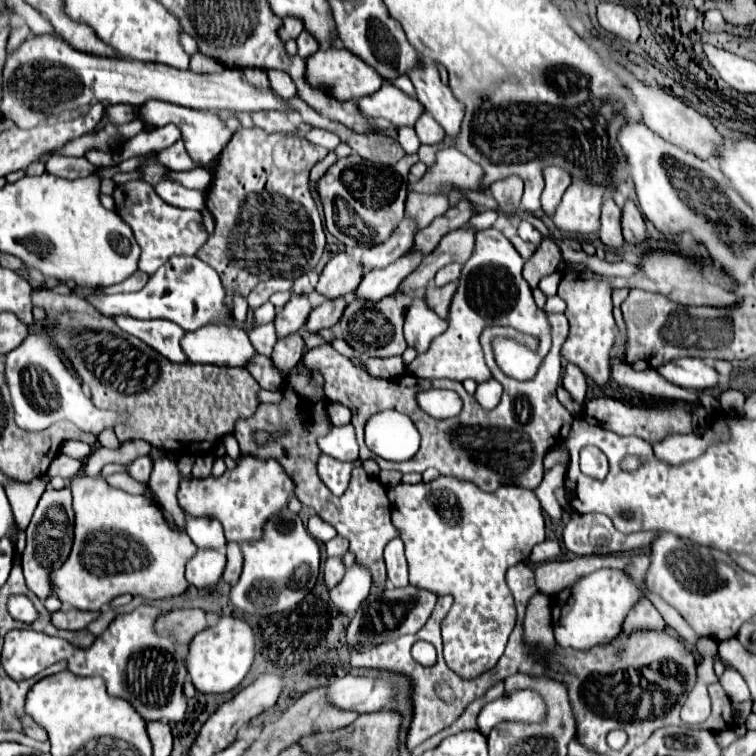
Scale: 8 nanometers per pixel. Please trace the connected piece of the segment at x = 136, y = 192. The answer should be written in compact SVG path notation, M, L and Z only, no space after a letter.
M130 181L126 185L116 185L112 199L116 203L116 213L132 227L134 237L142 247L138 267L148 275L156 273L156 269L162 267L172 255L196 255L196 251L208 239L208 233L202 227L200 211L176 209L160 201L160 197L156 197L154 193L154 187L146 181Z

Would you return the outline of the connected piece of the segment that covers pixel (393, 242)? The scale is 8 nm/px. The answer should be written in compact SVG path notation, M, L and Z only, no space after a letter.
M404 217L404 221L398 225L398 229L392 233L392 237L376 247L370 247L362 253L360 257L360 265L362 271L372 271L372 269L382 269L388 267L392 261L400 259L414 243L414 235L416 235L416 223L408 217Z

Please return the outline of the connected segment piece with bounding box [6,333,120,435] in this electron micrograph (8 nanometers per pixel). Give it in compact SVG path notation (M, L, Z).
M30 333L6 355L6 381L10 387L18 427L22 427L26 421L32 427L46 429L52 423L66 419L76 427L98 435L102 429L114 427L120 421L118 413L114 415L112 411L96 409L96 405L82 393L80 379L62 363L58 347L44 333Z

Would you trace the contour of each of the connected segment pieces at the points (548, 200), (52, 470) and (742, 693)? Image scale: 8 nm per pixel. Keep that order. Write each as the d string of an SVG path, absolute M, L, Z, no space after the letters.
M554 165L544 169L544 179L546 179L546 187L544 187L544 193L540 197L540 203L542 203L542 211L548 217L552 217L572 179L564 169L554 167Z
M58 453L54 457L54 461L50 463L46 475L50 478L60 476L68 481L68 479L72 479L74 475L78 475L82 471L82 465L84 463L80 459L72 459L72 457L64 455L64 453Z
M724 671L724 675L720 677L720 685L724 687L724 691L733 702L740 703L740 701L751 699L748 685L742 681L738 671Z

